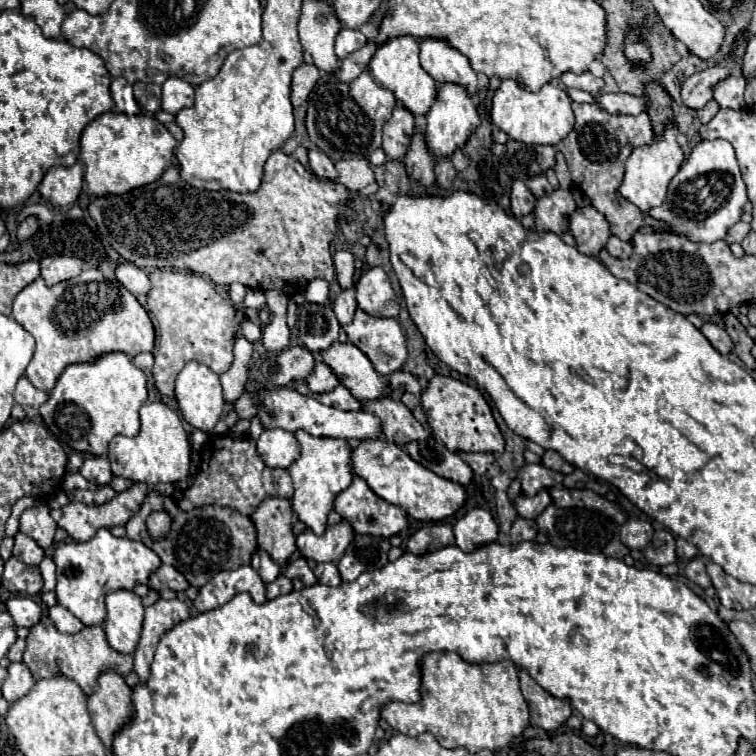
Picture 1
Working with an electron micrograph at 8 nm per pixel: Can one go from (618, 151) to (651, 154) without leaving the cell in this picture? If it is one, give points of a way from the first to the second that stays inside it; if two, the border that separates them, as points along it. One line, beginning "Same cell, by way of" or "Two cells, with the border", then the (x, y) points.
Two cells, with the border (618, 191), (625, 175), (625, 162), (631, 155), (631, 152), (635, 148), (639, 148), (639, 146), (653, 143), (656, 138)

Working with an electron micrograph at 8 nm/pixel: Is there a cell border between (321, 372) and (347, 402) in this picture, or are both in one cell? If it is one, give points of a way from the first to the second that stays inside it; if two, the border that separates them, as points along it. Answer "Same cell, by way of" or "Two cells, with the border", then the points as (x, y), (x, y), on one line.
Two cells, with the border (310, 393), (324, 394), (330, 392), (331, 390), (334, 390), (340, 383)

